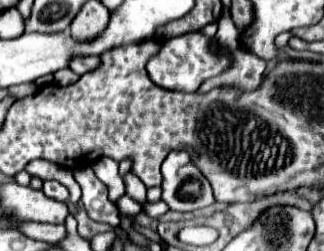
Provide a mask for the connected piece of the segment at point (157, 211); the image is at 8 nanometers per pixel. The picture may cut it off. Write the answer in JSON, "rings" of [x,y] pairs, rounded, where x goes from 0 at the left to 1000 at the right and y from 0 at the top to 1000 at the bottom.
{"rings":[[[488,801],[488,809],[451,809],[451,817],[444,817],[444,841],[451,841],[463,865],[488,873],[488,865],[500,865],[506,849],[519,849],[519,825],[512,825],[506,801]]]}

